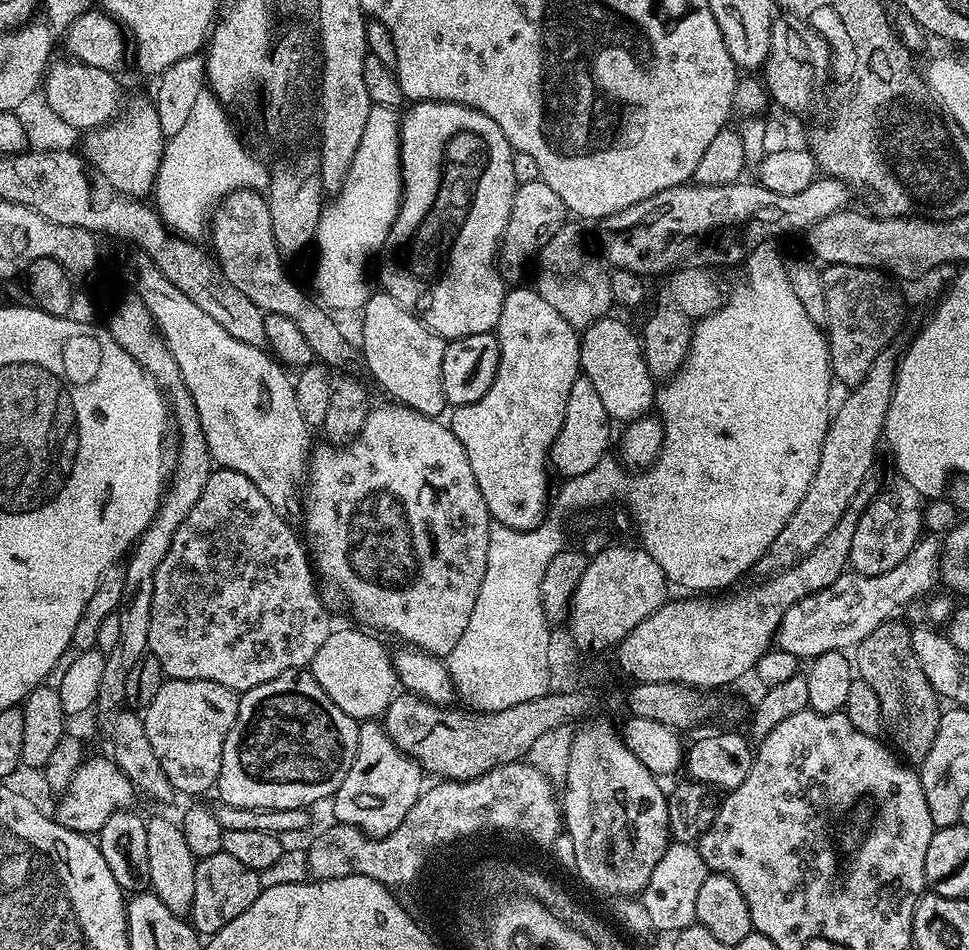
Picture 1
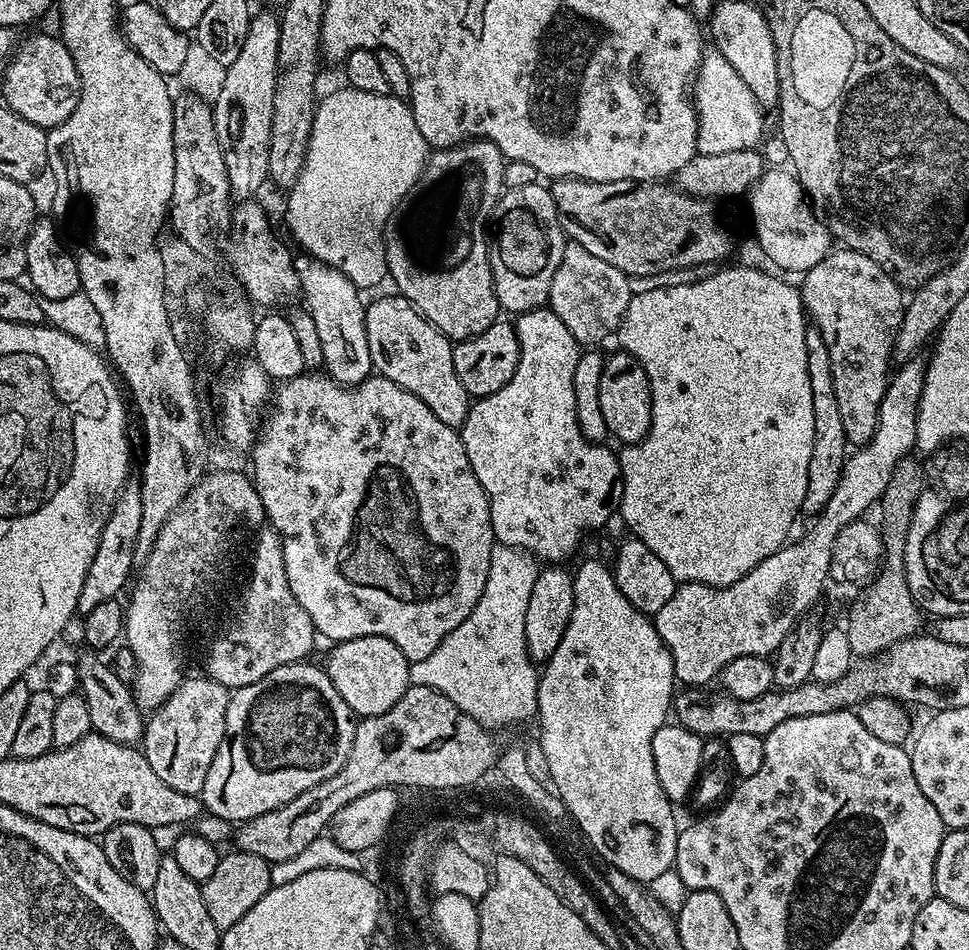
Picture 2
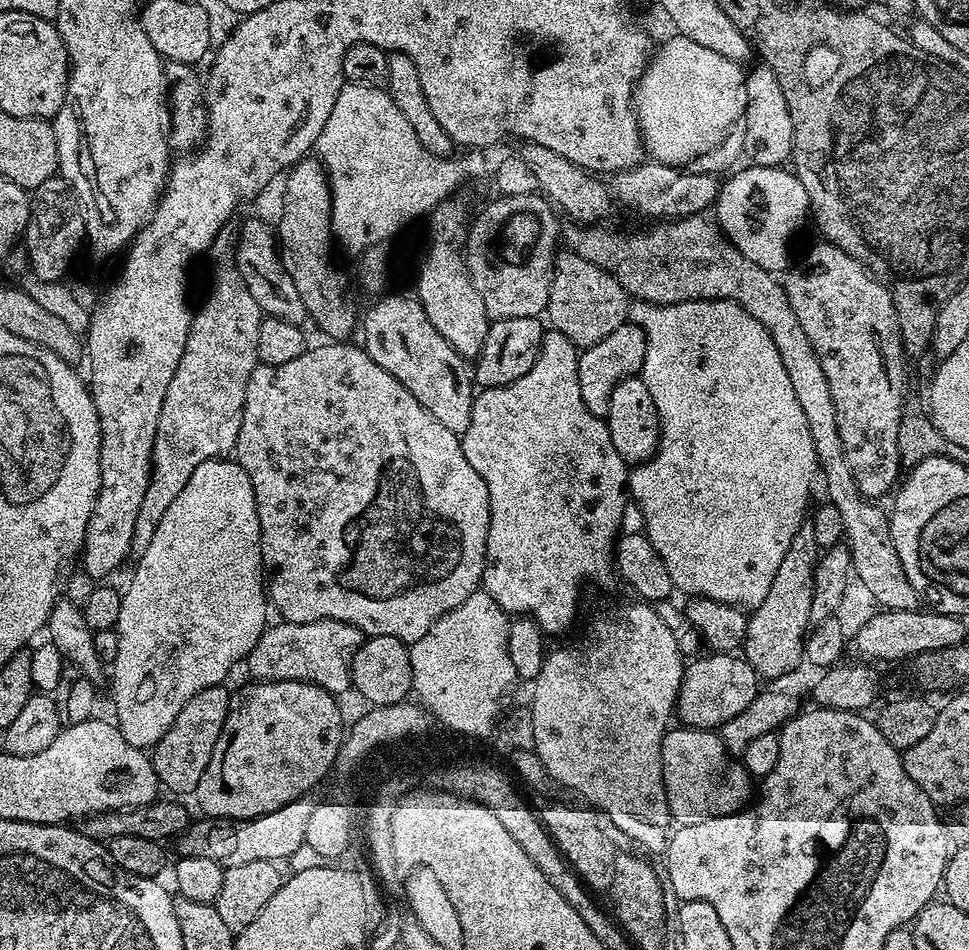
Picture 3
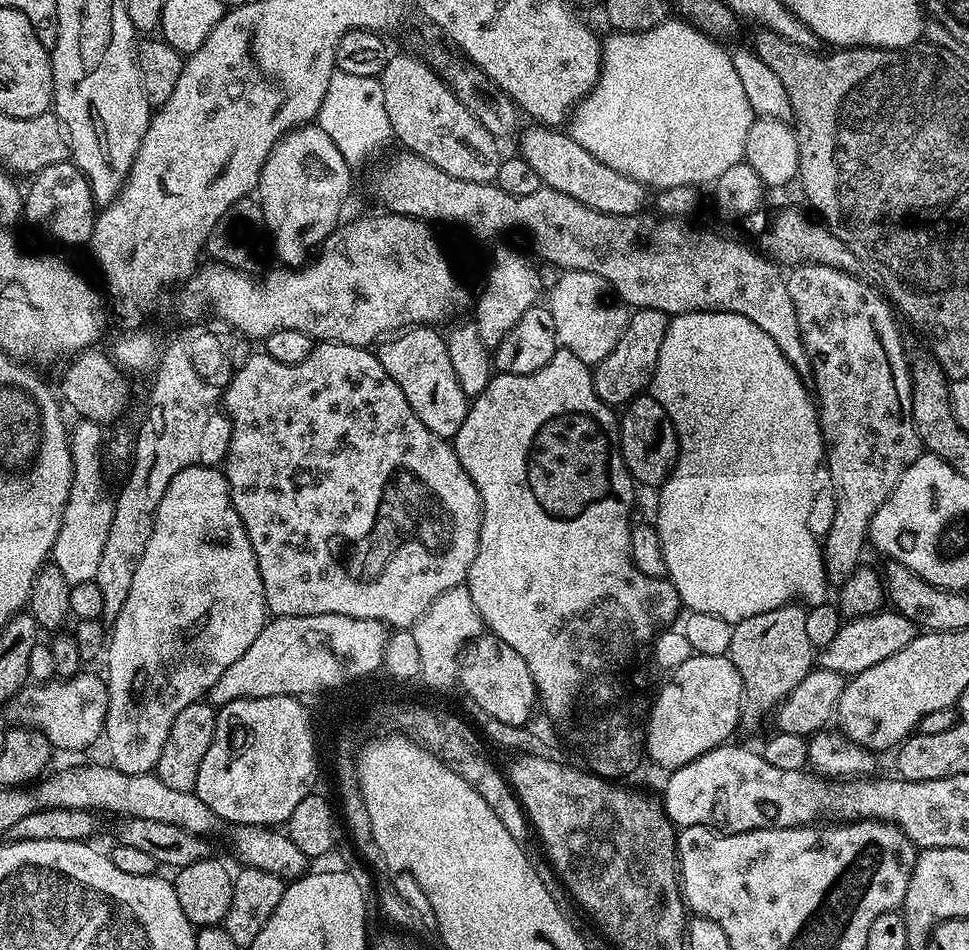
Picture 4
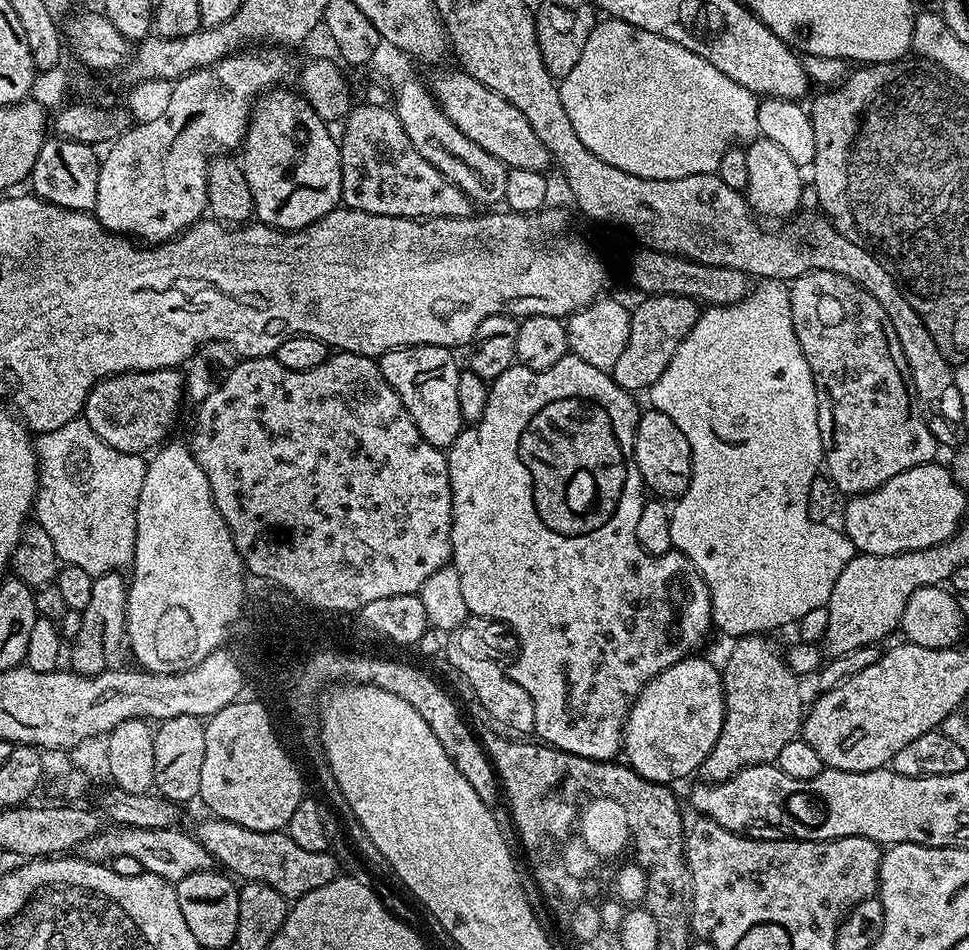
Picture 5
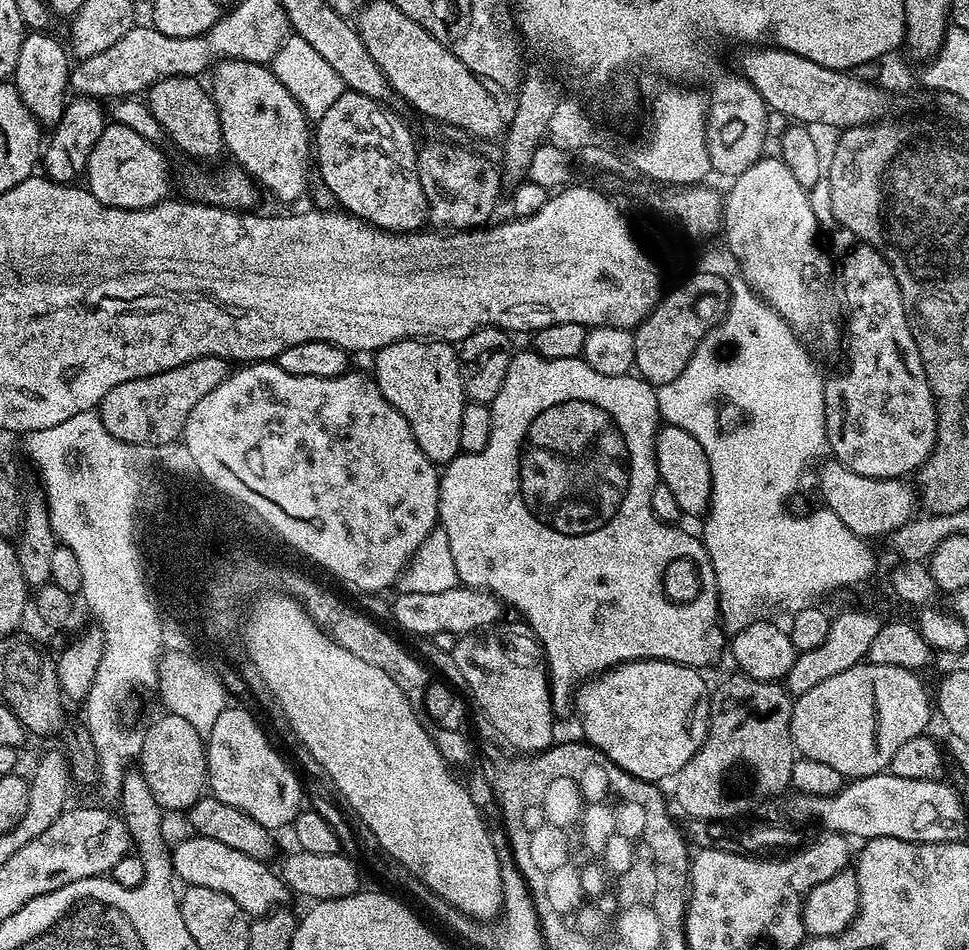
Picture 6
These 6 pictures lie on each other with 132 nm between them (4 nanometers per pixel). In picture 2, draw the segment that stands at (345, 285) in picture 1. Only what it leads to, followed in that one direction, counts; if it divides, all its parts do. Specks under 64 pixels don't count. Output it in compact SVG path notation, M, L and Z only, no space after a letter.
M341 86L337 92L332 92L328 97L321 99L316 105L316 114L312 119L312 134L308 140L308 153L304 159L304 166L300 171L296 185L288 193L288 228L292 231L292 236L305 248L309 257L322 260L342 270L350 282L354 282L357 288L367 290L375 284L380 284L388 276L388 253L386 249L386 236L384 231L388 228L388 219L396 212L396 207L407 198L415 186L426 172L426 165L430 155L430 145L426 138L422 138L422 130L418 130L418 122L414 122L414 114L411 107L401 97L394 95L383 96L382 94L366 94L366 90L358 90Z

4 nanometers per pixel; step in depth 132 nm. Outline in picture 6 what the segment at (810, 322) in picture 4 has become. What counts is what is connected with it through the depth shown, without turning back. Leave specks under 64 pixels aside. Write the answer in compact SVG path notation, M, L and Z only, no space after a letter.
M857 243L856 249L844 260L844 265L839 265L838 276L844 279L844 304L848 307L848 329L843 329L842 340L848 345L844 352L848 355L848 361L844 364L844 373L841 376L828 376L824 381L824 417L826 418L826 434L828 435L828 447L831 455L842 466L854 470L854 474L862 474L866 478L878 478L879 480L895 480L907 477L915 473L924 463L929 454L934 450L936 441L936 399L932 396L930 382L926 378L926 370L922 366L922 354L918 354L918 346L914 342L914 334L910 330L908 315L902 302L902 294L898 290L898 282L894 278L894 270L886 262L886 258L871 244Z

